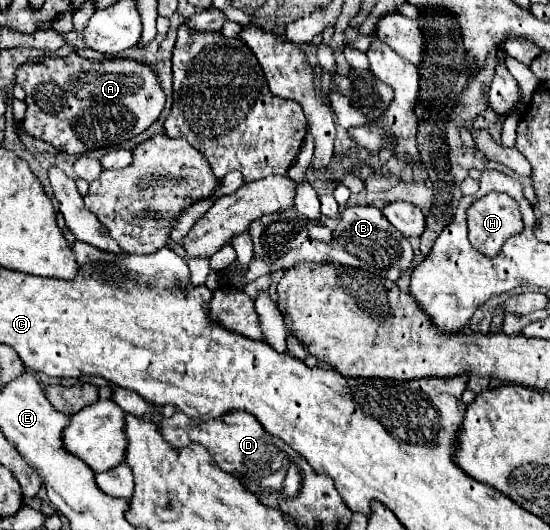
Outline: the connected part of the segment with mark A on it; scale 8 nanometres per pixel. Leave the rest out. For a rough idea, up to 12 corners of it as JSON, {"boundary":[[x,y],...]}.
{"boundary":[[136,60],[16,70],[24,130],[68,154],[144,132],[166,96]]}

